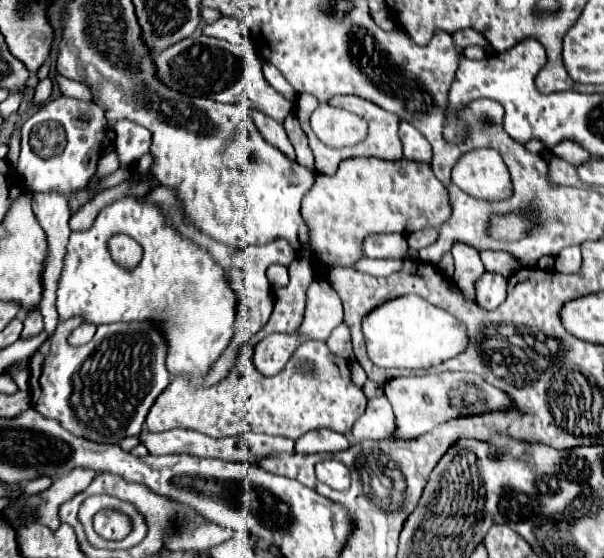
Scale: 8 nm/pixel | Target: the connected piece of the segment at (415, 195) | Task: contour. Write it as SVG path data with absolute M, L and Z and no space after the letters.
M355 157L341 161L335 175L315 177L313 187L303 199L301 215L309 229L315 265L349 267L363 255L363 237L371 233L409 235L425 227L439 229L451 217L451 205L447 189L433 175L429 163Z

